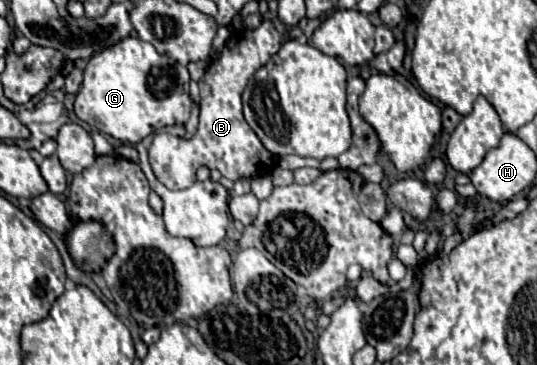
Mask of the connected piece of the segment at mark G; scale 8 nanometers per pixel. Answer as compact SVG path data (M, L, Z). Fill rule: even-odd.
M128 36L88 60L84 68L84 84L74 98L74 114L100 134L108 134L120 142L138 144L158 128L188 122L192 110L188 82L190 76L186 66L180 66L158 54L152 44L136 36ZM166 66L174 68L176 86L168 96L154 96L148 88L148 74L152 68Z

